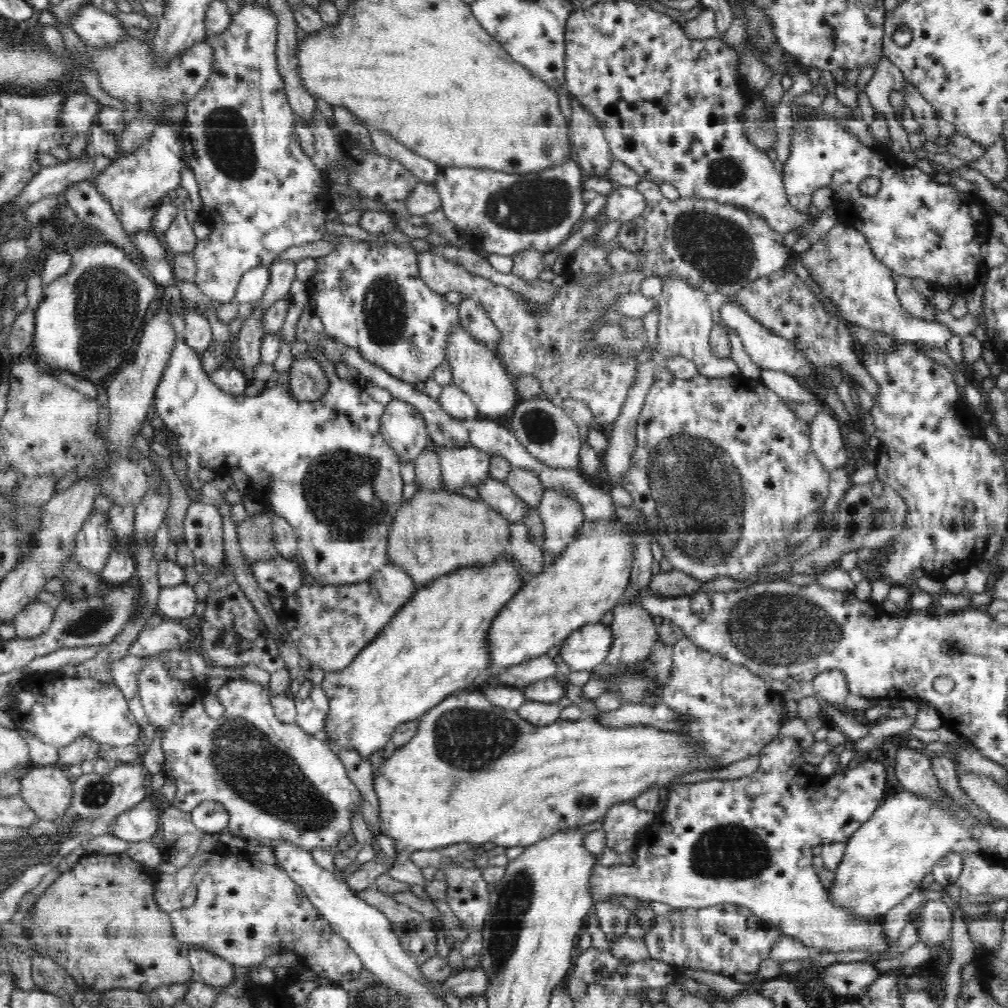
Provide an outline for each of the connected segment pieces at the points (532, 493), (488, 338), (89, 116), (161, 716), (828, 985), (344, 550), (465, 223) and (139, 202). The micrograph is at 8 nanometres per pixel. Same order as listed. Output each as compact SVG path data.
M512 466L504 482L526 504L537 509L545 488L536 473L528 469Z
M462 296L457 305L459 307L460 323L465 326L467 332L484 345L495 345L499 343L500 330L496 328L492 319L488 317L486 311L477 303L475 299L468 296Z
M80 90L72 91L60 114L60 125L69 130L71 136L89 134L88 130L94 126L98 115L98 101L92 95Z
M162 651L161 653L144 657L146 666L138 674L137 685L138 694L140 694L141 703L149 722L154 725L155 732L162 733L162 752L164 754L163 771L167 778L173 777L177 786L177 791L171 802L171 806L178 808L181 812L191 813L202 801L210 800L219 802L224 805L224 808L229 813L226 831L229 831L234 836L239 836L252 842L253 846L255 843L259 843L271 847L274 844L278 844L280 840L281 842L287 840L308 851L311 851L313 848L332 848L338 846L338 842L348 832L351 832L354 812L361 811L362 809L362 795L360 795L360 789L348 777L346 767L343 765L342 759L337 755L335 749L331 748L330 744L326 743L320 734L308 734L295 722L286 724L278 720L275 717L275 712L270 702L268 687L251 681L241 679L227 680L226 684L222 685L216 692L216 698L224 706L225 711L220 718L211 718L206 713L206 708L204 708L204 702L202 701L202 695L205 695L204 691L198 689L197 686L192 685L189 681L179 681L178 678L173 676L174 669L173 673L170 674L166 663L162 660L167 653L166 651Z
M869 961L832 963L820 976L820 983L834 996L855 997L879 977L878 969Z
M180 335L176 338L176 346L172 348L172 354L170 354L170 360L166 362L166 368L164 368L164 374L160 378L158 383L154 404L156 414L163 420L166 428L170 430L171 434L176 438L178 443L179 454L186 459L187 468L191 475L198 475L198 472L202 468L209 468L215 473L225 474L229 468L236 467L244 471L244 476L248 476L250 484L252 484L255 495L266 505L265 509L271 510L278 516L285 518L294 529L294 533L297 537L297 546L302 557L302 562L306 567L308 574L314 578L314 583L318 585L341 585L341 584L356 584L363 583L366 580L370 580L370 576L374 576L376 572L384 568L389 563L387 558L387 549L389 544L389 533L398 508L403 502L402 487L404 482L400 475L400 463L399 456L395 453L395 450L388 446L387 441L383 439L381 435L379 418L383 415L385 406L380 402L374 401L372 396L368 395L364 388L356 386L354 383L348 382L346 379L338 376L335 371L335 365L328 361L326 356L322 355L322 351L314 346L308 346L303 342L293 342L291 352L293 356L306 356L314 357L314 360L320 361L324 374L327 376L329 385L327 391L323 394L323 398L320 401L297 401L294 400L292 394L289 393L289 376L290 369L282 373L275 373L276 382L265 391L262 391L259 395L247 396L231 395L225 393L220 387L214 384L210 374L206 373L202 369L200 363L201 355L198 354L193 348L188 346L183 337Z
M572 158L566 164L526 174L472 167L443 167L437 173L435 188L443 211L453 222L460 238L488 254L512 256L530 249L543 253L556 251L559 244L574 232L574 225L579 222L586 206L582 200L583 180L580 165Z
M165 122L156 127L152 136L133 153L117 158L105 171L97 172L90 181L100 196L108 201L126 232L153 232L151 222L156 211L163 206L162 198L171 195L181 184L180 171L186 166L183 154L184 142L180 131Z

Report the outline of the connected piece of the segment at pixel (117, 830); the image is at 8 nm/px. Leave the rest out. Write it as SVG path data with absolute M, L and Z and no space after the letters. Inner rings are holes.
M148 799L112 822L112 834L130 842L148 842L159 836L161 812Z

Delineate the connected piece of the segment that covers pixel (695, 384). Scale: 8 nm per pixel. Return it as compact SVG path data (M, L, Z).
M667 368L662 369L657 373L656 380L650 387L638 415L636 440L636 450L632 452L632 464L628 472L622 476L620 485L630 492L633 499L632 506L644 514L648 531L652 534L651 538L660 545L673 569L680 570L704 583L720 576L743 581L757 575L762 568L770 565L780 552L789 549L786 536L797 529L797 524L800 524L805 516L822 507L828 495L830 472L814 455L808 423L798 418L786 401L759 378L743 379L740 372L726 379L713 379L702 374L691 379L680 379Z

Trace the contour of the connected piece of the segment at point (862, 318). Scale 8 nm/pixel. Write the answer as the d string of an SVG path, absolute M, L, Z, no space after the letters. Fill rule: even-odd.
M841 222L808 249L793 255L808 270L818 288L830 298L840 316L846 318L846 322L875 333L881 332L896 341L919 344L919 348L928 350L938 348L946 351L948 340L954 338L954 333L942 323L918 318L918 315L899 304L894 272L876 258L866 236L858 229L847 227Z

